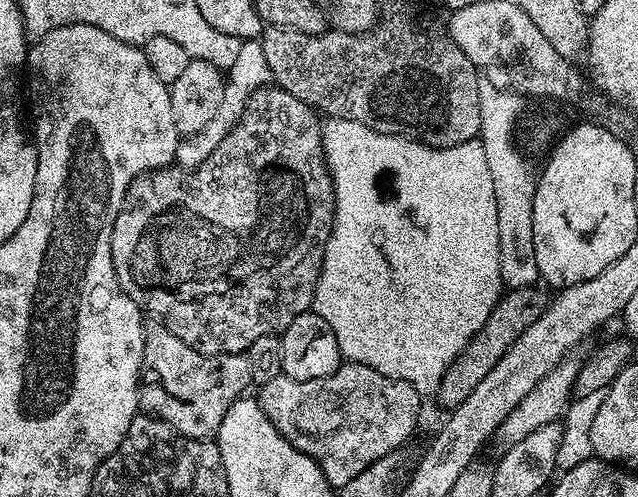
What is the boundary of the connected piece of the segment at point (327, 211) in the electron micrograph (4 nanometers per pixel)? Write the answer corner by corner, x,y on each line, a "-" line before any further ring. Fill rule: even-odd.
267,84
261,86
250,99
246,102
246,110
240,116
240,120
233,126
224,136
224,140
220,140
220,144
212,152
212,156
208,156
208,160
204,160
204,164
200,164
195,170
183,170
177,164
171,164
160,170
152,170
148,174
138,174
132,180
132,184
128,184
124,200
120,204
120,212
114,221
112,228
112,240
110,241
110,251
112,252
112,264
116,272
116,280
120,284
120,288
135,302
138,307
145,312
151,319
157,320
168,328
168,332
172,332
172,336
180,336
180,340
184,340
184,344
188,344
192,348
196,348
196,352
201,354
240,354
245,352
252,344
252,340
260,340
260,336
268,336
269,334
281,335
283,330
288,328
288,324
292,324
292,320
296,320
296,316
307,313
314,305
314,289
318,283
318,277
322,271
322,257
324,256
324,248
326,241
330,238
330,226
334,222
334,182
330,179
330,171
326,169
326,159
322,152
322,128
323,123
320,119
319,111
313,110
308,104
304,104
304,100
300,100
296,96
292,96
287,90
282,89
277,84

